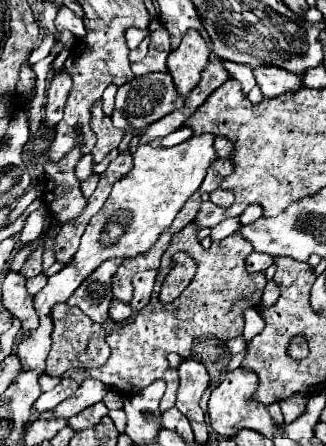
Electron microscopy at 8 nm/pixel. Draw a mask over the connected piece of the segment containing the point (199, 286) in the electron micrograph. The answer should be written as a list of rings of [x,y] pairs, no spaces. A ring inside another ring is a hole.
[[[186,225],[180,233],[176,233],[170,241],[170,247],[162,255],[162,265],[158,269],[158,277],[152,289],[150,303],[136,313],[136,317],[128,323],[124,323],[120,329],[106,335],[106,343],[110,345],[110,357],[100,369],[72,369],[68,371],[68,377],[72,373],[78,373],[78,377],[92,377],[102,381],[108,387],[114,387],[120,391],[122,397],[136,395],[140,389],[148,387],[156,379],[166,381],[166,391],[160,401],[160,411],[174,407],[176,403],[176,391],[178,391],[178,375],[176,369],[170,369],[166,355],[178,353],[180,357],[192,355],[192,343],[198,337],[212,335],[220,341],[226,341],[230,337],[242,335],[244,319],[242,311],[248,307],[258,307],[262,299],[262,291],[266,285],[264,273],[248,273],[244,259],[248,253],[252,253],[252,247],[248,241],[240,239],[240,235],[230,235],[224,241],[212,243],[208,249],[204,249],[196,237],[196,225]],[[176,251],[188,253],[192,259],[198,261],[198,271],[190,285],[168,305],[160,303],[158,293],[160,285],[164,281],[164,261],[170,259]]]

